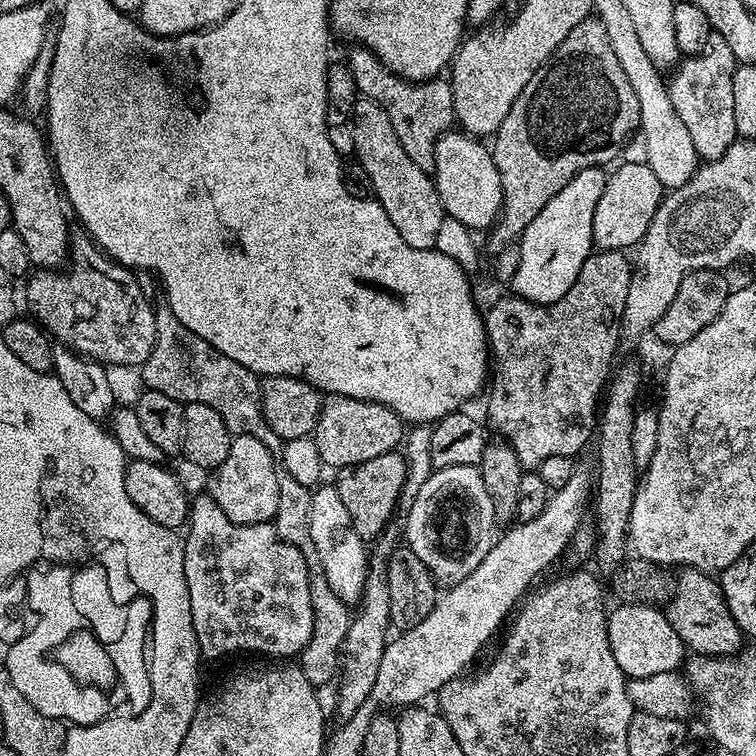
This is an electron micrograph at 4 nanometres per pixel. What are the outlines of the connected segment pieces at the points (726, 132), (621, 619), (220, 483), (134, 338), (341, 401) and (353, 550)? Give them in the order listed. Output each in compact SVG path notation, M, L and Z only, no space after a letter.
M712 35L708 46L697 56L681 59L675 65L672 80L667 81L670 98L674 108L682 118L683 125L690 130L691 141L699 159L707 162L722 158L728 147L736 143L736 123L734 122L734 86L732 79L738 62L728 51L726 38Z
M621 604L608 612L608 637L610 650L614 650L614 658L618 666L628 678L650 678L652 674L674 672L681 667L686 658L684 643L674 634L674 626L670 626L667 615L659 607L650 604Z
M233 436L230 454L211 473L207 495L222 506L222 512L235 524L266 524L275 521L278 510L277 457L258 438Z
M87 234L73 235L70 240L70 265L72 269L69 272L65 270L36 270L27 277L28 283L28 304L32 307L31 315L37 324L48 333L49 337L57 344L64 344L65 347L71 348L72 351L79 353L83 357L88 357L99 364L105 366L113 366L112 364L121 364L122 367L128 368L131 364L143 366L150 358L150 354L154 350L154 342L156 341L156 314L153 305L148 305L148 300L144 297L144 292L140 289L140 284L136 281L137 273L133 269L125 268L123 264L117 264L111 256L100 251L96 247L96 241Z
M328 394L323 397L320 405L314 439L322 464L329 469L332 467L333 470L339 470L358 462L370 462L370 458L378 458L378 454L393 451L405 435L405 421L385 404Z
M321 483L312 492L310 502L310 542L314 542L314 550L320 559L322 574L326 574L326 582L330 590L342 602L349 606L359 605L364 596L364 587L368 577L369 545L354 530L350 522L350 513L342 502L342 494L338 494L335 483Z

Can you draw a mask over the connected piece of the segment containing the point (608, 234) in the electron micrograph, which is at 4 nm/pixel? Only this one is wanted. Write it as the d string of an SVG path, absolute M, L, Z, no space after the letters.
M625 164L619 165L620 169L609 175L606 182L606 190L602 190L602 198L598 198L598 206L594 210L594 230L592 231L592 242L597 249L632 250L643 240L654 214L658 210L662 199L662 187L657 175L648 164Z

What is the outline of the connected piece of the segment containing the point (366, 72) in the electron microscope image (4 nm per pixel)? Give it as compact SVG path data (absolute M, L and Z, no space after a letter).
M353 47L353 52L346 57L350 74L354 74L356 91L361 97L386 110L386 118L394 125L394 134L398 134L398 142L402 142L402 150L410 157L410 162L418 166L418 170L431 173L436 167L434 150L438 138L453 127L456 120L452 85L447 79L404 80L395 76L386 65L381 64L368 48Z

